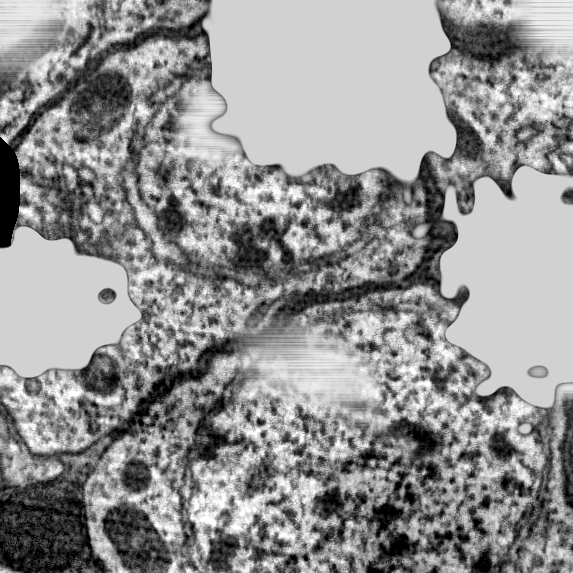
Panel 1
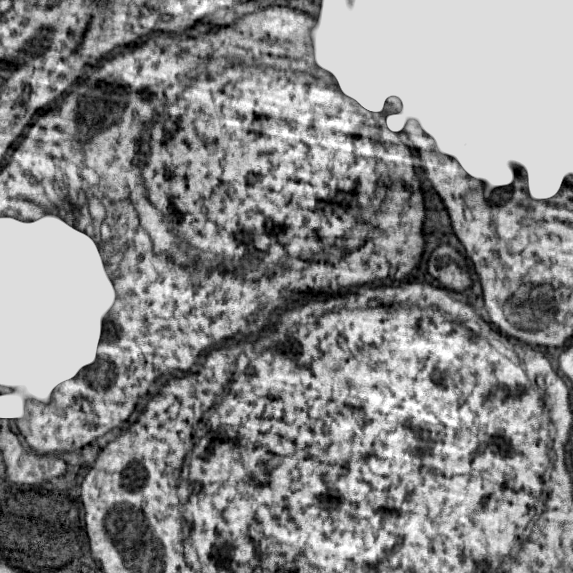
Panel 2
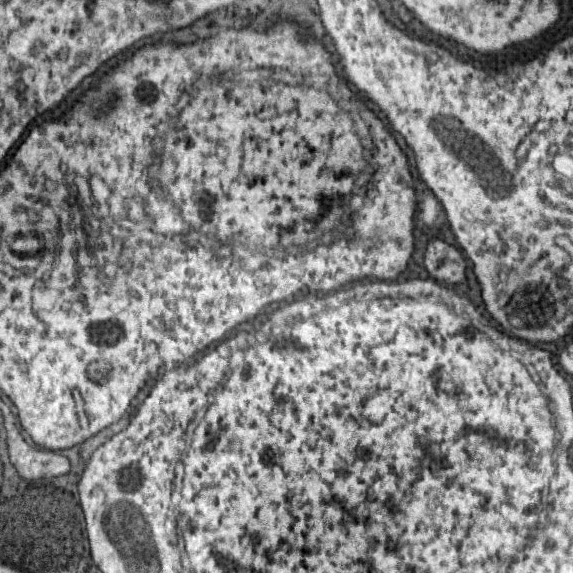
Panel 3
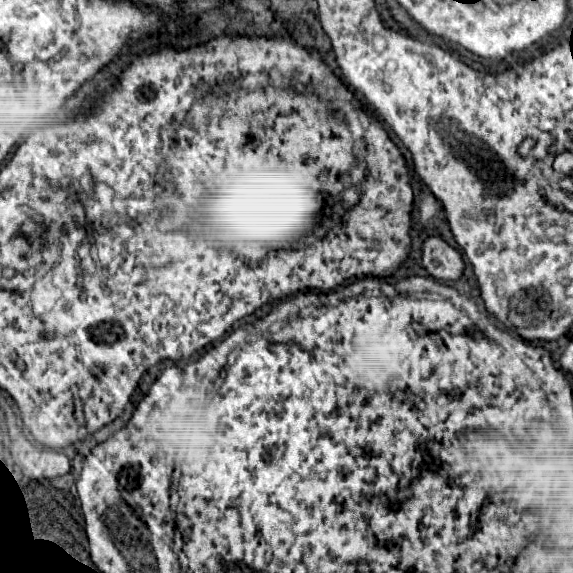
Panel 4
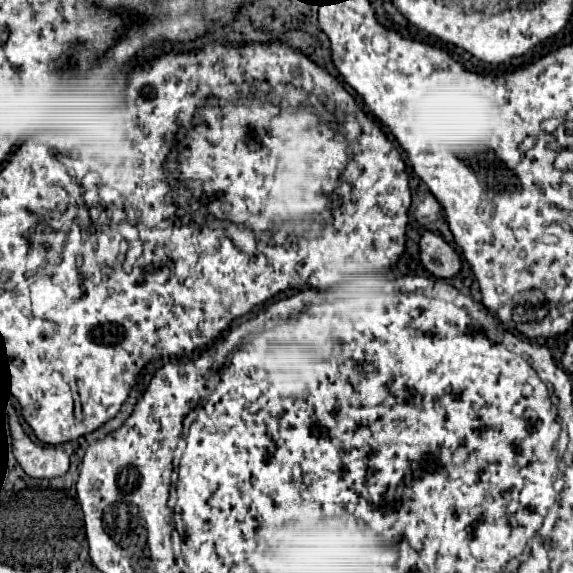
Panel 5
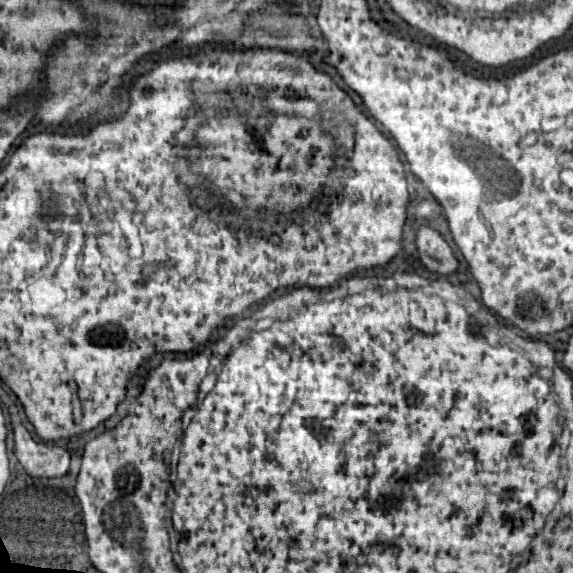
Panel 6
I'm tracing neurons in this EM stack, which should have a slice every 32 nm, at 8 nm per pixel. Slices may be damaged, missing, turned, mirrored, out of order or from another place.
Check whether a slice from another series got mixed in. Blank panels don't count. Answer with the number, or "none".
none

